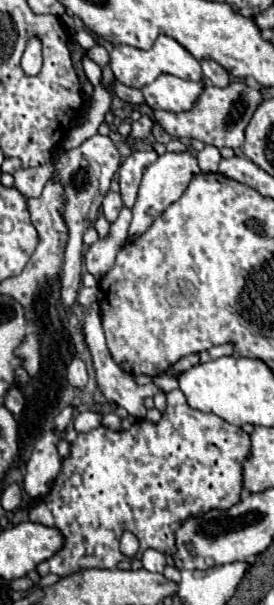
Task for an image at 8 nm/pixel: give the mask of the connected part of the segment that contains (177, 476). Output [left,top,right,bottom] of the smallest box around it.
[29,390,250,576]

